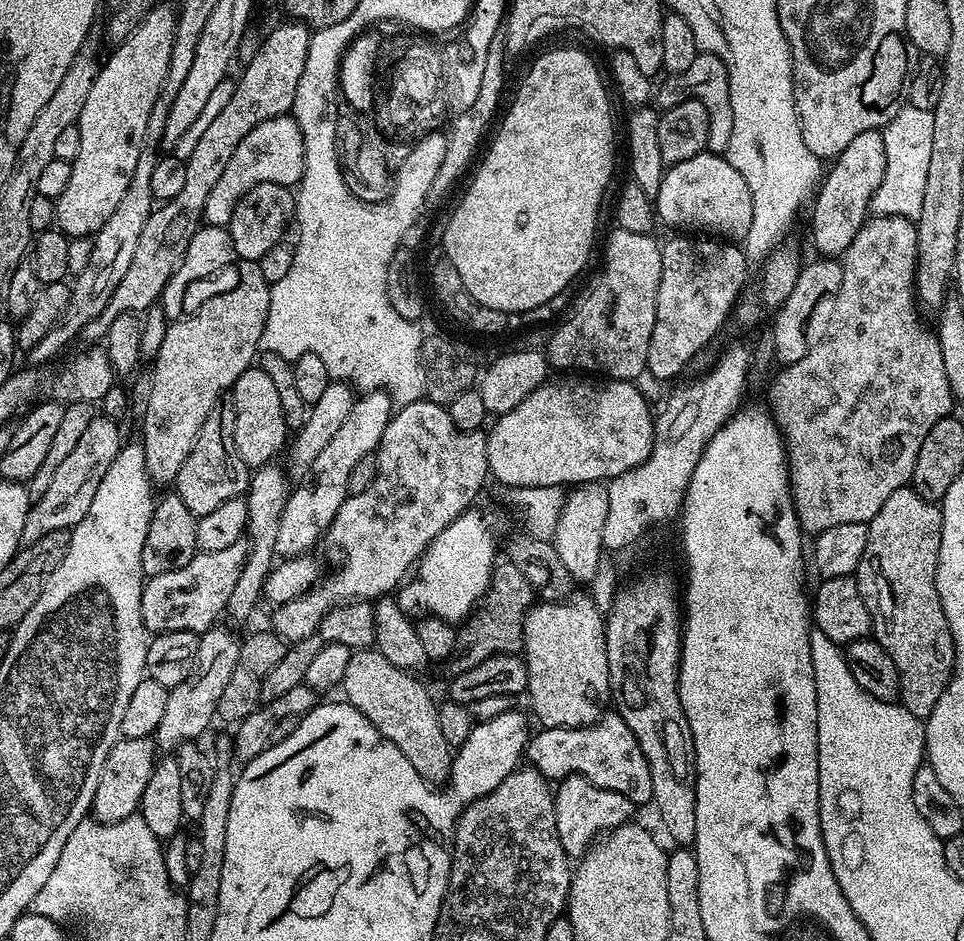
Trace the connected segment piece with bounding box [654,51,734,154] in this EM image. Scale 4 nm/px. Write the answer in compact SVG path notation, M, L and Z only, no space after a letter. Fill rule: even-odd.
M697 51L694 63L687 70L674 72L663 77L665 80L658 84L654 92L654 104L657 109L673 108L682 102L697 100L706 106L706 114L710 114L710 138L708 139L707 151L713 154L727 153L730 146L730 134L734 134L734 109L730 106L730 78L726 74L726 66L722 58L718 58L709 52Z

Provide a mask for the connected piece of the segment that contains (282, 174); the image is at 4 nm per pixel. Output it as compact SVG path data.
M279 116L250 130L242 142L238 142L238 150L234 150L234 158L226 165L222 178L218 178L214 190L210 190L210 198L206 198L204 220L210 224L227 225L230 213L250 189L259 184L299 185L304 177L304 139L300 123L295 116Z

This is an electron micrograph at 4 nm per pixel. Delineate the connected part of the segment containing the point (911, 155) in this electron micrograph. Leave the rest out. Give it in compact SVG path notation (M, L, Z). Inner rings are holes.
M905 106L882 131L886 142L886 174L882 174L882 186L878 186L874 194L871 211L877 216L915 218L922 210L922 194L926 194L926 169L930 166L934 114Z

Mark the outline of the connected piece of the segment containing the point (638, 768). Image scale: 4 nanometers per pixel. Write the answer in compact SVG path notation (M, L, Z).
M605 714L595 724L588 724L585 728L545 728L537 733L537 736L535 733L528 741L526 760L544 775L545 780L559 782L568 776L585 776L590 782L594 782L594 786L602 786L630 798L633 806L648 804L652 800L650 766L642 754L642 746L638 746L638 738L634 738L630 726L626 726L619 714Z

